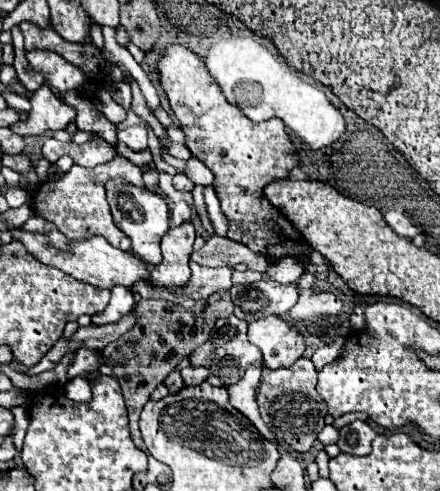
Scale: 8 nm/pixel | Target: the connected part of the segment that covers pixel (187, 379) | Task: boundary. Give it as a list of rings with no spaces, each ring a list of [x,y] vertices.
[[[192,365],[186,367],[186,369],[178,369],[178,371],[182,373],[184,385],[200,385],[210,375],[208,369],[204,369],[204,367],[192,367]]]

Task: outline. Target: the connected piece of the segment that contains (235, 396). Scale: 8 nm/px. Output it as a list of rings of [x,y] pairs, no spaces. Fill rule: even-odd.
[[[252,365],[246,375],[242,377],[242,381],[238,381],[236,385],[232,387],[226,387],[228,389],[228,395],[230,395],[230,403],[232,407],[236,407],[242,415],[246,415],[252,425],[260,431],[260,435],[272,443],[276,443],[274,435],[270,433],[268,425],[262,421],[260,417],[260,409],[258,409],[258,403],[254,399],[256,395],[256,387],[258,387],[258,381],[260,381],[260,373],[262,373],[262,367],[260,365]]]

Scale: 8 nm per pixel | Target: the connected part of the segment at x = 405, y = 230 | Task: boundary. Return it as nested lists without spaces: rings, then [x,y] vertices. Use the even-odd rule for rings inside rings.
[[[388,211],[386,215],[384,215],[384,219],[386,219],[386,223],[398,233],[398,235],[402,235],[402,237],[414,237],[416,233],[418,233],[418,229],[412,225],[412,221],[404,215],[404,213],[400,213],[400,211]]]

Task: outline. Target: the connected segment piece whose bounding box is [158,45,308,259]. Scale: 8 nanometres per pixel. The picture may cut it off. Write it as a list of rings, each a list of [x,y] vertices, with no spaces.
[[[168,45],[158,59],[160,85],[168,95],[170,107],[186,133],[188,149],[214,173],[214,187],[222,205],[222,213],[228,223],[228,239],[244,243],[256,253],[284,257],[288,251],[308,249],[302,235],[270,205],[262,189],[278,179],[286,177],[290,169],[298,165],[294,145],[286,135],[286,127],[280,119],[266,123],[252,123],[238,107],[230,105],[214,79],[208,75],[204,63],[196,53],[184,45]]]

